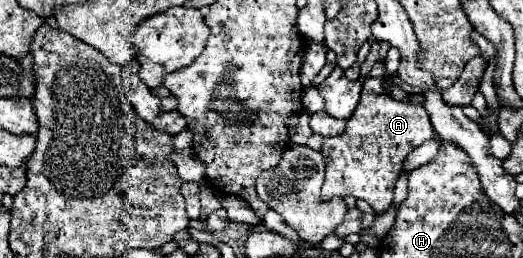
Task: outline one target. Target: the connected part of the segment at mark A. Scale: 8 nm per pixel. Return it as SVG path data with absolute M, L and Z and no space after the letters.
M376 61L368 77L364 79L362 97L346 121L342 135L326 137L322 145L322 155L326 159L326 179L322 185L322 199L330 201L332 197L352 195L364 199L376 213L384 213L394 199L394 183L402 173L406 155L420 143L436 135L428 123L428 113L422 105L410 101L396 101L384 91L384 73L386 67L382 61Z

